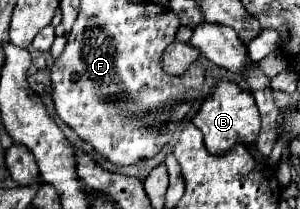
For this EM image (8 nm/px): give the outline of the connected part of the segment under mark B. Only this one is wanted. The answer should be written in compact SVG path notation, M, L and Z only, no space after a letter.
M217 82L211 96L203 102L201 110L193 118L193 124L203 132L207 152L221 156L227 154L235 144L245 144L245 146L255 144L261 130L261 116L249 92L241 90L233 82Z

